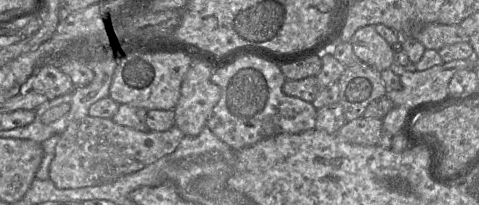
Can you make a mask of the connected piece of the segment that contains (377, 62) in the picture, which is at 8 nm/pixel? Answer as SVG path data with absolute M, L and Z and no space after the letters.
M374 25L359 28L350 43L359 61L379 72L389 69L394 62L393 47L377 33Z

